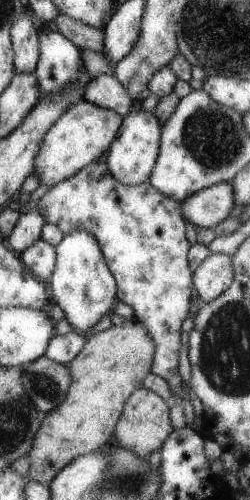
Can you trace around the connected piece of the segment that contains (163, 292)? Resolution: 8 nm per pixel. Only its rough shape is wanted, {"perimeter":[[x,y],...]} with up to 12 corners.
{"perimeter":[[104,159],[37,210],[87,229],[183,402],[193,272],[179,206]]}

